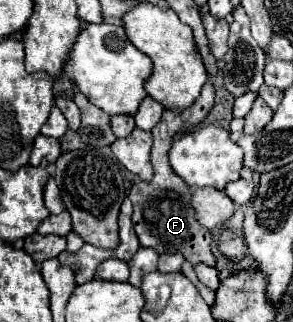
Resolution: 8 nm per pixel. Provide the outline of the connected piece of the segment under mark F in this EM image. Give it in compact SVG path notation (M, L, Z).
M208 81L202 87L202 93L200 93L198 101L194 101L194 105L190 109L186 109L186 113L164 111L162 121L152 129L154 145L152 145L150 163L154 167L154 179L134 183L132 189L130 189L130 195L128 195L132 205L134 205L132 223L134 223L134 231L140 239L140 245L154 249L158 255L178 251L192 265L198 265L198 263L216 265L216 255L212 253L214 239L212 239L212 233L198 223L196 211L192 207L192 191L186 185L186 181L182 181L182 177L178 177L174 173L174 169L170 167L168 151L170 151L170 145L172 145L174 137L190 131L192 127L198 127L206 119L206 115L210 113L212 105L214 105L214 87Z

